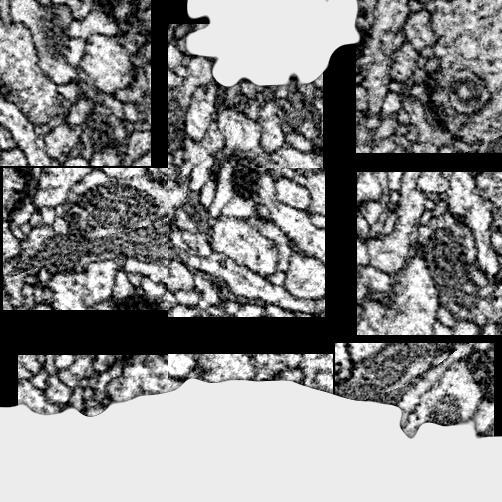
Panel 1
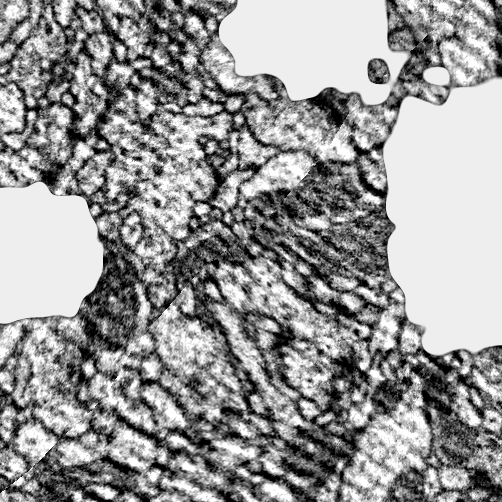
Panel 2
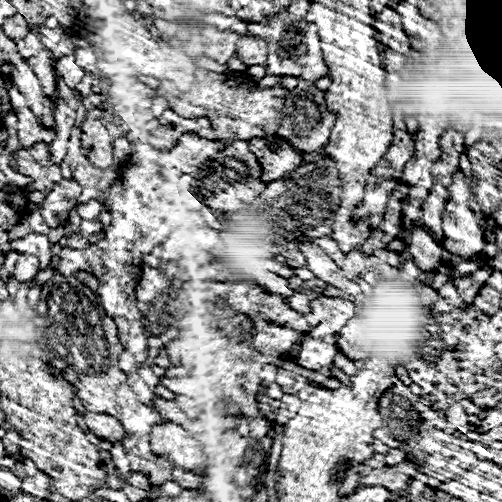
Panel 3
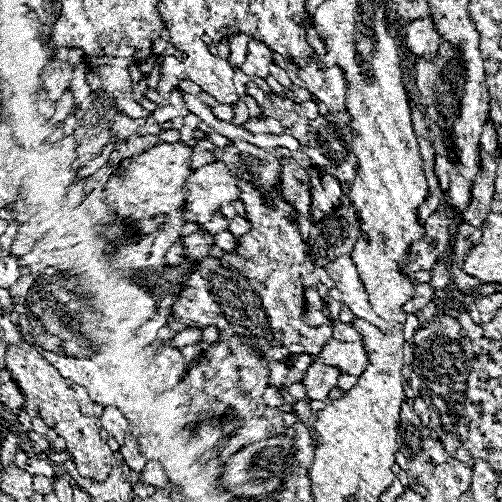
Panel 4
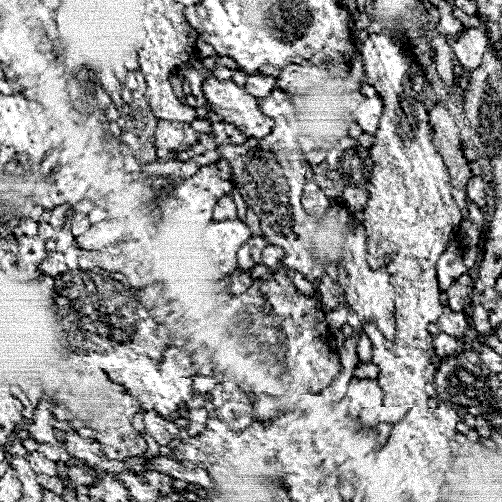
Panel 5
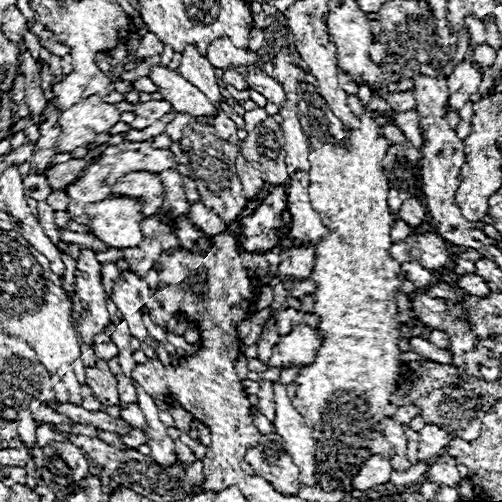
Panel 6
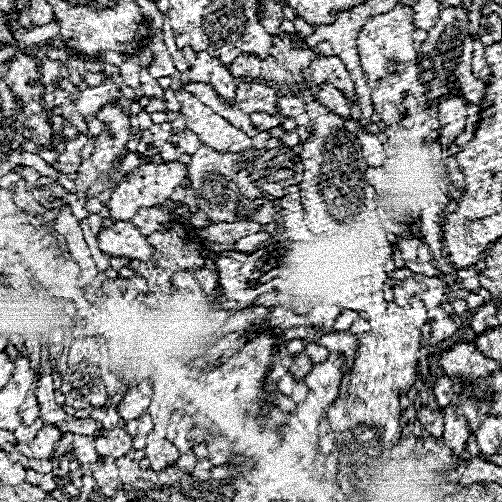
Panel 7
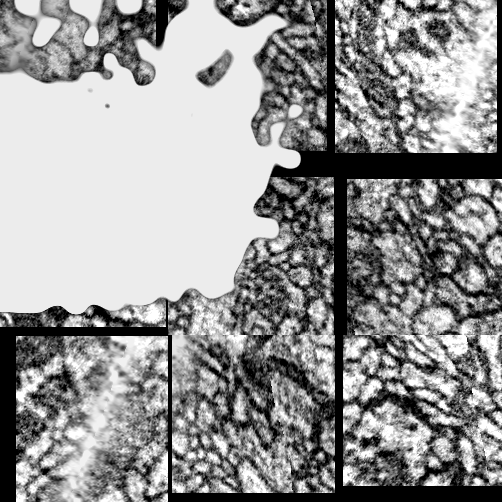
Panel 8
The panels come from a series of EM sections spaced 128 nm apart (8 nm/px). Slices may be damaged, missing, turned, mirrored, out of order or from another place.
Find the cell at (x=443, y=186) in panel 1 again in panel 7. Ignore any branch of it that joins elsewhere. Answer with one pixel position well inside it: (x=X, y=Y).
(x=301, y=432)

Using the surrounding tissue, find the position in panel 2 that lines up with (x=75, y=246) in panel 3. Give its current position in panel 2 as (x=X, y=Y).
(x=109, y=206)

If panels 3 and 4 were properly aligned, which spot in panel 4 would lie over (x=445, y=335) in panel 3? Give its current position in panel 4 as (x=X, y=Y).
(x=463, y=367)

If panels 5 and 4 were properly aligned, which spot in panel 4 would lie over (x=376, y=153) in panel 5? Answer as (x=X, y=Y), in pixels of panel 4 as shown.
(x=346, y=133)

